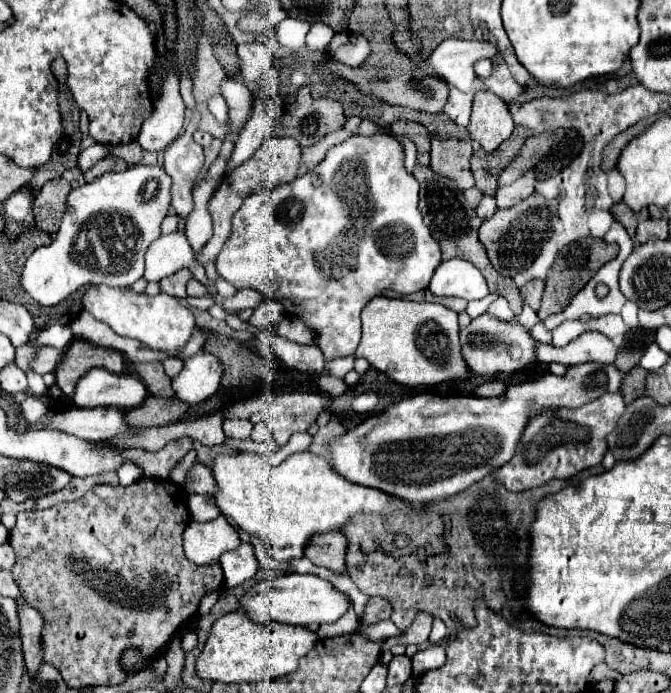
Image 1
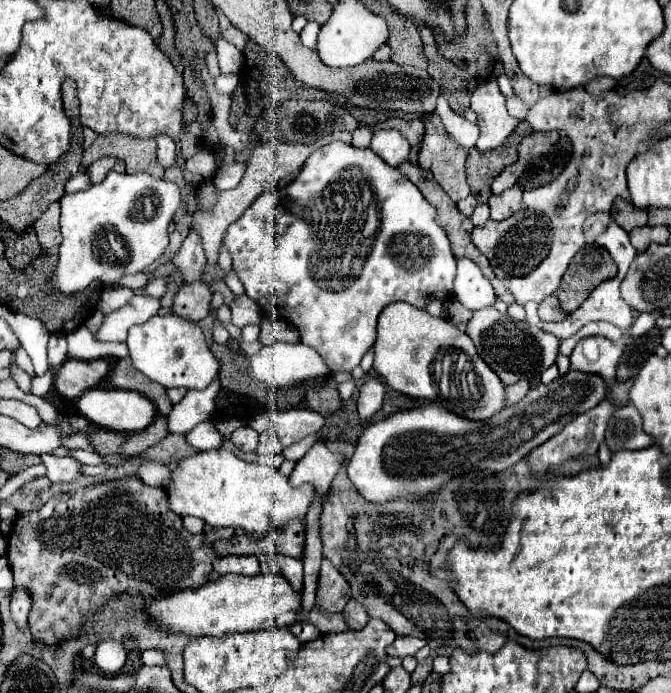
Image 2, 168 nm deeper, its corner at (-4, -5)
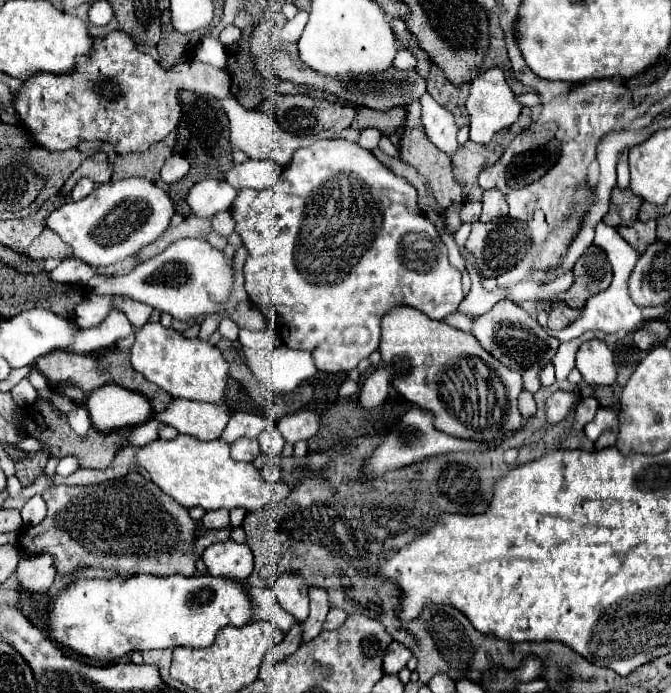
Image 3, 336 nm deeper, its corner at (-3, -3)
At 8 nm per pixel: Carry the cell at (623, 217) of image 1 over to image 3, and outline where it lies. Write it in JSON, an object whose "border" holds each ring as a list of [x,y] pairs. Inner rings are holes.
{"border":[[[613,189],[611,193],[611,207],[609,213],[603,217],[603,221],[611,227],[619,225],[631,225],[637,221],[637,211],[639,211],[641,199],[635,197],[629,189]]]}

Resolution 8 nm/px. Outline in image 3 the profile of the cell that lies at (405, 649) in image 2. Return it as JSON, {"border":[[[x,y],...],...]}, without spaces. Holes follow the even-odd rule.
{"border":[[[393,641],[389,647],[387,647],[387,653],[385,653],[385,659],[383,659],[383,671],[385,673],[399,673],[407,661],[413,657],[411,649],[409,647],[403,647],[403,643],[399,641]]]}

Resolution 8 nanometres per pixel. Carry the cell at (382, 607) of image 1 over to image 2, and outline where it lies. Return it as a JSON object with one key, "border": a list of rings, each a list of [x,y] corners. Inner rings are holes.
{"border":[[[350,599],[344,607],[344,621],[348,623],[350,629],[362,629],[368,621],[368,613],[364,611],[364,607],[360,603]]]}

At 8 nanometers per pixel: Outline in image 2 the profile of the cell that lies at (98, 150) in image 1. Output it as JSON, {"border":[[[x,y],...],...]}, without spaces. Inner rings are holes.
{"border":[[[80,169],[78,175],[74,175],[68,183],[66,183],[66,191],[68,193],[78,193],[78,191],[84,191],[84,189],[90,189],[92,183],[90,183],[90,177],[86,175],[84,169]]]}

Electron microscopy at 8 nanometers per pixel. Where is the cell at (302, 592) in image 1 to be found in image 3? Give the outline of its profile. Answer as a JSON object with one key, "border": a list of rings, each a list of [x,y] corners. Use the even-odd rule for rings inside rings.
{"border":[[[131,575],[113,579],[77,579],[49,607],[49,629],[51,637],[79,655],[97,657],[103,661],[119,659],[133,651],[143,649],[175,649],[175,647],[207,647],[215,641],[217,633],[227,627],[241,627],[255,619],[253,603],[247,595],[245,583],[233,581],[229,577],[213,575]]]}

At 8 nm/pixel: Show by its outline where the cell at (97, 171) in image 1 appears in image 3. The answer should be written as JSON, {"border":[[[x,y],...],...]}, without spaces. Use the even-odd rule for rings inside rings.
{"border":[[[97,151],[91,157],[87,157],[75,173],[71,173],[71,177],[63,185],[63,193],[69,195],[69,191],[75,187],[75,183],[83,177],[89,177],[95,183],[105,183],[105,181],[111,181],[111,175],[113,175],[113,163],[107,159],[107,155],[103,151]]]}

